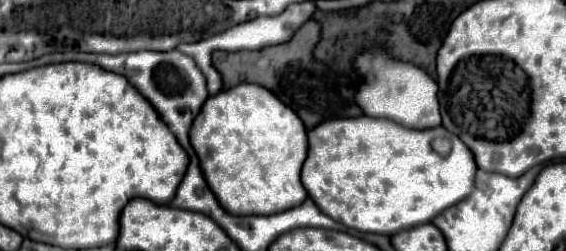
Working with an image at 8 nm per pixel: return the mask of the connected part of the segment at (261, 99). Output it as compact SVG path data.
M242 82L210 96L190 126L190 144L200 158L202 174L220 206L230 214L276 214L306 200L300 170L306 160L306 128L298 114L260 84Z

